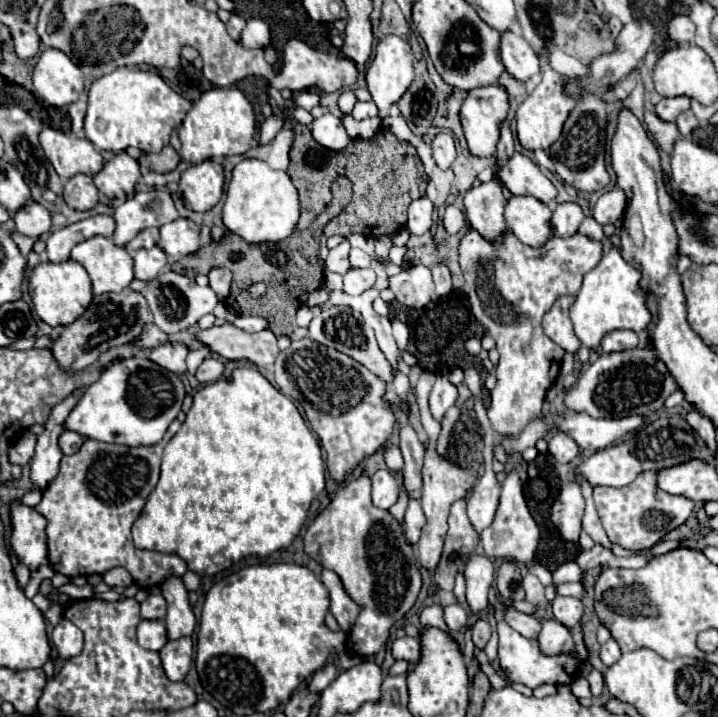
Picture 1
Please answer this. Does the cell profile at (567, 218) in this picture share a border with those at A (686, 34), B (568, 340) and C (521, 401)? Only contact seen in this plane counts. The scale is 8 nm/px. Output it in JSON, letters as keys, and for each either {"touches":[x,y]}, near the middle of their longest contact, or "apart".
{"A":"apart","B":"apart","C":{"touches":[566,236]}}

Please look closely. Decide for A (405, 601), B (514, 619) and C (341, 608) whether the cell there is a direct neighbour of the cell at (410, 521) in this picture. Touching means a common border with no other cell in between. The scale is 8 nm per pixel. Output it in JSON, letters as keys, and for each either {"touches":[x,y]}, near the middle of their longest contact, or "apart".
{"A":{"touches":[405,538]},"B":"apart","C":"apart"}

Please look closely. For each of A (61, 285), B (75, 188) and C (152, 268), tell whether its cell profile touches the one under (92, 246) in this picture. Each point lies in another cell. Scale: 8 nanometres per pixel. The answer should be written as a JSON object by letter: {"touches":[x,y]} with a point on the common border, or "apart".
{"A":{"touches":[87,274]},"B":"apart","C":{"touches":[133,265]}}

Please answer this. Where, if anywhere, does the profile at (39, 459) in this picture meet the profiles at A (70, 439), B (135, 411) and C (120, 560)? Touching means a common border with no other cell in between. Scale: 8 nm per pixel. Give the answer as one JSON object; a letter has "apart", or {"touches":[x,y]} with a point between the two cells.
{"A":{"touches":[58,444]},"B":{"touches":[71,409]},"C":{"touches":[56,476]}}

